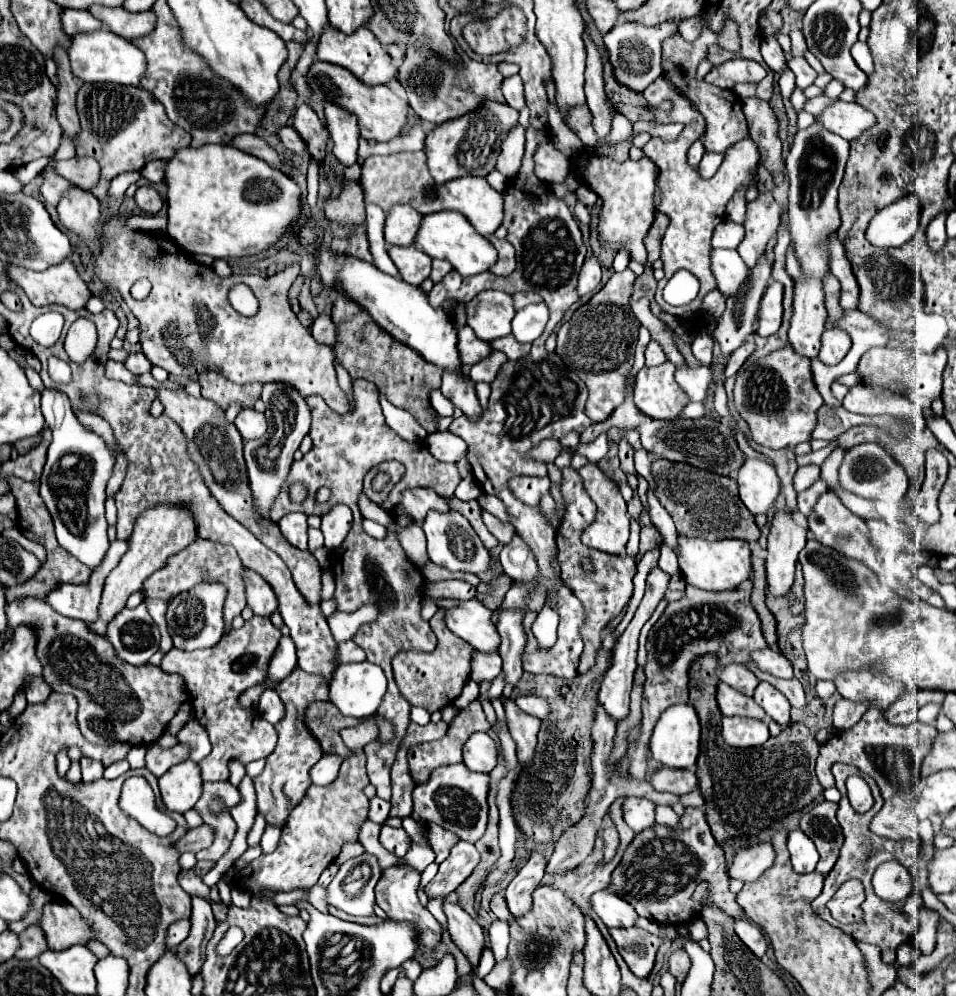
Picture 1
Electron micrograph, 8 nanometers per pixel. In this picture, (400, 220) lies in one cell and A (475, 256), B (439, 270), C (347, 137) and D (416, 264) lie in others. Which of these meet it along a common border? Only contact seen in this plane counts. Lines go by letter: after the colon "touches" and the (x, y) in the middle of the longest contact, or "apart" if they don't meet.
A: touches (418, 230)
B: apart
C: apart
D: touches (400, 245)

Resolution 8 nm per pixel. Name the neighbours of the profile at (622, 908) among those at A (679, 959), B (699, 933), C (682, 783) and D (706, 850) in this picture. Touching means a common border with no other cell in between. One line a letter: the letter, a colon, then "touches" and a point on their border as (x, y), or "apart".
A: apart
B: apart
C: apart
D: touches (626, 901)

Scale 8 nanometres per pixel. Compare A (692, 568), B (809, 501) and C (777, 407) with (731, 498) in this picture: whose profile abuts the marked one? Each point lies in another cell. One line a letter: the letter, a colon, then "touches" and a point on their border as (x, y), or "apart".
A: touches (714, 540)
B: apart
C: apart

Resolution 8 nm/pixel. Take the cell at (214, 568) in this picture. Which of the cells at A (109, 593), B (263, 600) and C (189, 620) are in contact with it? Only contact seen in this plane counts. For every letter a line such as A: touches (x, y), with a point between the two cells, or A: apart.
A: touches (166, 562)
B: touches (244, 587)
C: touches (207, 582)

